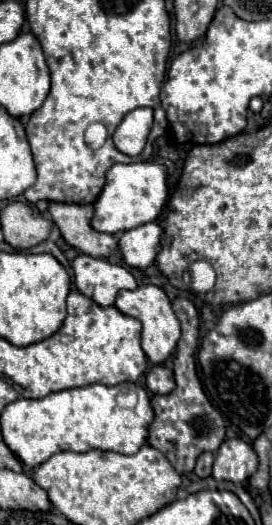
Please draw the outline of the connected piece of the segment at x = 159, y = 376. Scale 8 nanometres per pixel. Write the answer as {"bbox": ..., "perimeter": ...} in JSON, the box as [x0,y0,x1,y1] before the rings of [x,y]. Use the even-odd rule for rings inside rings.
{"bbox":[146,365,174,395],"perimeter":[[[154,365],[146,375],[146,387],[156,395],[168,395],[174,391],[174,373],[164,365]]]}

